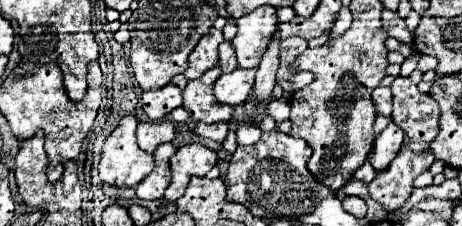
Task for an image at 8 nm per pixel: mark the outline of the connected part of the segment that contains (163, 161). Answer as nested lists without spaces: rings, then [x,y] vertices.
[[[159,144],[157,150],[153,152],[153,158],[155,158],[155,168],[153,172],[143,178],[135,192],[137,192],[137,198],[141,200],[161,200],[163,198],[163,192],[165,188],[169,186],[171,182],[171,170],[169,170],[169,158],[177,152],[177,148],[173,144]]]

